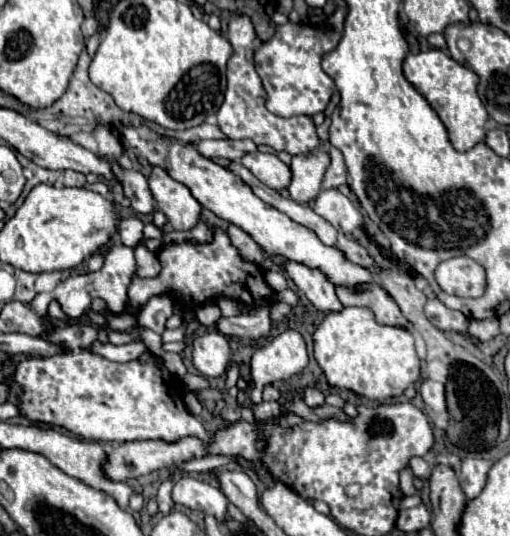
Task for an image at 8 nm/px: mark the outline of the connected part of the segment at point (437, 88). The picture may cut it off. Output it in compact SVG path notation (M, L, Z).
M428 49L424 53L408 55L404 59L404 77L416 87L416 91L438 113L454 149L468 151L476 143L484 141L484 123L488 119L488 113L476 95L478 75L472 69L456 63L452 57L448 57L440 49Z

